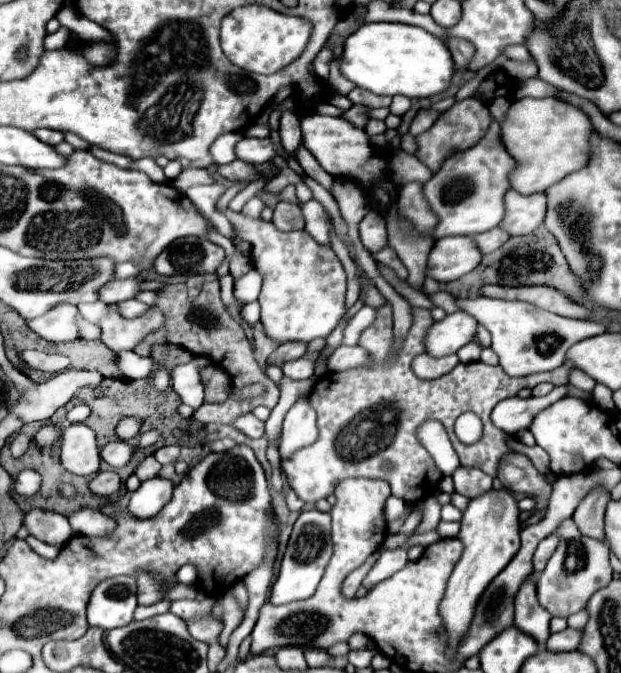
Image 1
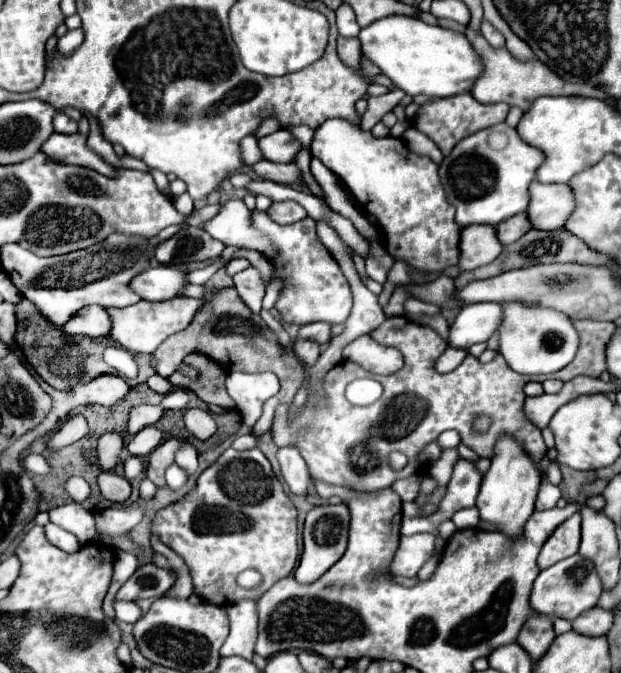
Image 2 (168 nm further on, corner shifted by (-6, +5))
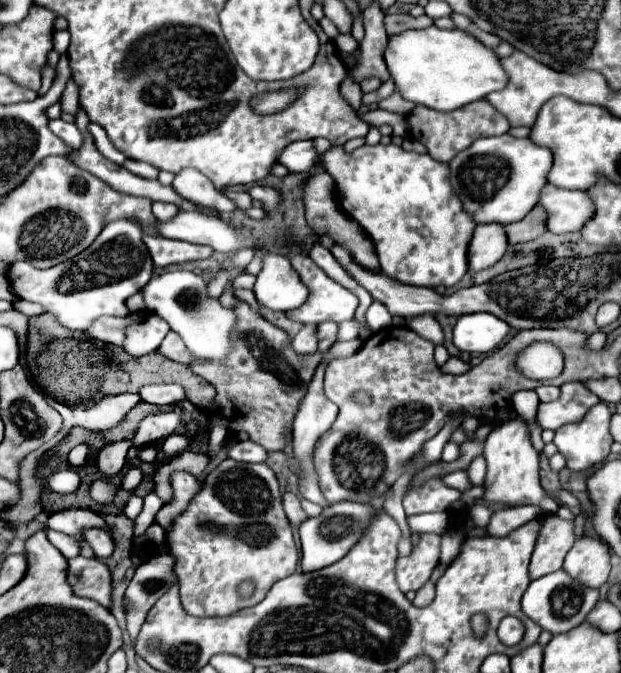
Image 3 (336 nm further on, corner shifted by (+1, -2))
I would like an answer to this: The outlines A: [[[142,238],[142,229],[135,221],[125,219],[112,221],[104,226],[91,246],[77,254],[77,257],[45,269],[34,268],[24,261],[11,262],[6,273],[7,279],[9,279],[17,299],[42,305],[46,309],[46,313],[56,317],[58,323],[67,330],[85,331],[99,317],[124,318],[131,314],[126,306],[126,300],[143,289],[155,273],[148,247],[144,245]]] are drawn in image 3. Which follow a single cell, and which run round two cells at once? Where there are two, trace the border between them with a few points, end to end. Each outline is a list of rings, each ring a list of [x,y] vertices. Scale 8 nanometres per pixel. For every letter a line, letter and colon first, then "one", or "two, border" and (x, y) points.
A: one

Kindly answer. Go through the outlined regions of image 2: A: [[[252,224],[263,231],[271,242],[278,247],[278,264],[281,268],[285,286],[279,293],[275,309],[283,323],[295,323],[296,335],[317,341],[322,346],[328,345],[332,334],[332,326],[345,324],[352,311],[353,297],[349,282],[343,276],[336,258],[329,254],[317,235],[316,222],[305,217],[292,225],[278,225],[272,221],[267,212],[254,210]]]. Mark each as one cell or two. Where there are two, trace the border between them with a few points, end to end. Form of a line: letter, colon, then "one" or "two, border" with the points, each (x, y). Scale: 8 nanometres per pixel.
A: two, border (331, 326), (324, 321), (315, 321), (296, 327)

